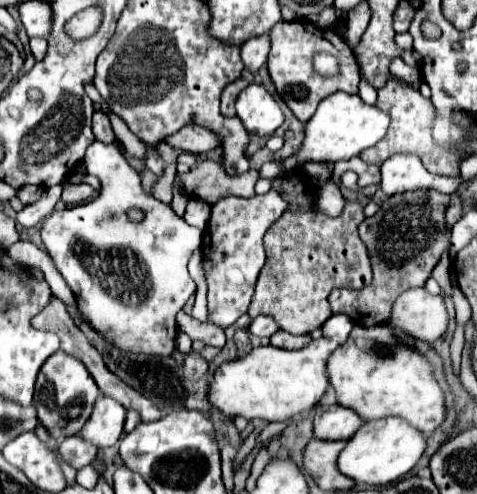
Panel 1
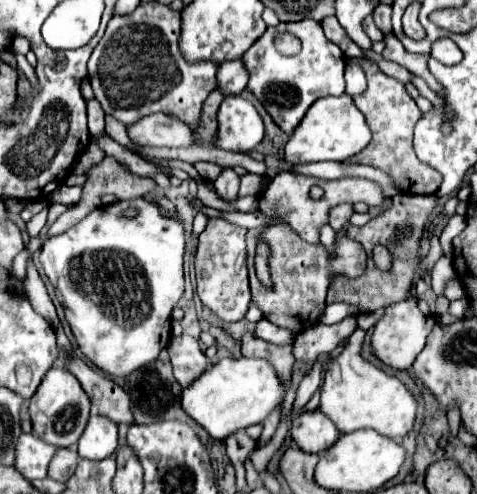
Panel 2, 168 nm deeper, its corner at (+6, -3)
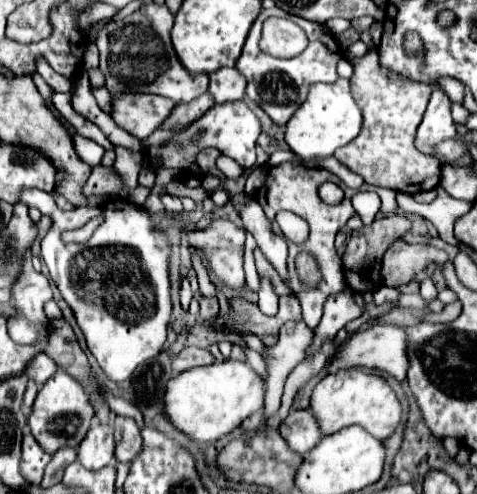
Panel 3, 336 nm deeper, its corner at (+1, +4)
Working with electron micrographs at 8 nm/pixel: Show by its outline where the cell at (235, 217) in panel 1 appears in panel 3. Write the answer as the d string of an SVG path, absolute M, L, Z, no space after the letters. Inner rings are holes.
M218 219L202 231L188 229L188 241L206 253L208 265L216 277L236 293L242 293L246 285L242 269L245 240L246 231L228 219Z

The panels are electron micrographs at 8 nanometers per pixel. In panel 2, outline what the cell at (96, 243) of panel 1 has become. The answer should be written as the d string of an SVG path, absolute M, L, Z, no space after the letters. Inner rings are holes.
M131 198L131 200L119 200L113 206L99 206L93 212L89 212L81 222L77 222L75 226L71 226L67 232L59 234L59 236L51 236L49 240L45 240L43 248L41 248L41 256L39 262L45 270L47 276L57 276L55 288L57 288L57 298L65 308L65 318L75 334L75 340L81 348L81 352L101 370L113 374L113 376L129 376L133 370L157 360L159 352L163 348L167 348L169 340L171 340L171 310L175 308L175 304L179 302L179 298L183 296L183 288L185 288L185 278L183 278L183 252L185 252L185 228L183 222L177 216L165 216L161 214L161 210L147 202L145 198ZM127 208L137 208L139 216L137 218L125 218L123 210Z

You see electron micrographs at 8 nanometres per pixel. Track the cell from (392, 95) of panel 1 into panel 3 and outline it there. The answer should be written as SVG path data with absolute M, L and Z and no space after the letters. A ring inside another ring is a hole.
M366 53L362 59L354 61L354 73L350 77L350 91L354 101L362 111L362 131L350 145L336 149L334 159L346 165L350 171L364 177L366 183L412 193L436 187L440 181L440 163L434 157L426 157L414 149L414 129L422 121L430 99L430 87L422 83L412 83L388 69L382 69L378 53Z

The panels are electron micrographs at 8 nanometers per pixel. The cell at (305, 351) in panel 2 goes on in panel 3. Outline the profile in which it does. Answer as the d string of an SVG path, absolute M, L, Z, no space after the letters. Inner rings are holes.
M346 287L344 291L332 295L324 303L324 315L322 315L320 325L314 329L316 337L314 337L312 349L308 351L308 357L320 349L320 345L324 343L326 337L334 337L346 323L350 323L362 315L362 309L354 301L354 295L356 295L356 291Z

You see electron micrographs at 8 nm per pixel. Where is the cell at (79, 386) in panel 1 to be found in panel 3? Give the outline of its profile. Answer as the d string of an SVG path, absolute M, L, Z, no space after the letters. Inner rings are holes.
M56 371L56 375L50 377L38 391L32 405L32 415L28 417L28 427L32 429L38 445L52 455L62 447L78 447L90 429L92 417L94 409L88 405L86 391L68 373Z

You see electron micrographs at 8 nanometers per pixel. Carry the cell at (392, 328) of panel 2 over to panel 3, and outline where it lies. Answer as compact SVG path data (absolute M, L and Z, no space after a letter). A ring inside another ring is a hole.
M374 325L366 331L356 331L348 343L342 343L336 349L336 355L328 361L328 373L338 369L380 369L392 375L396 381L406 379L406 333L402 325Z

